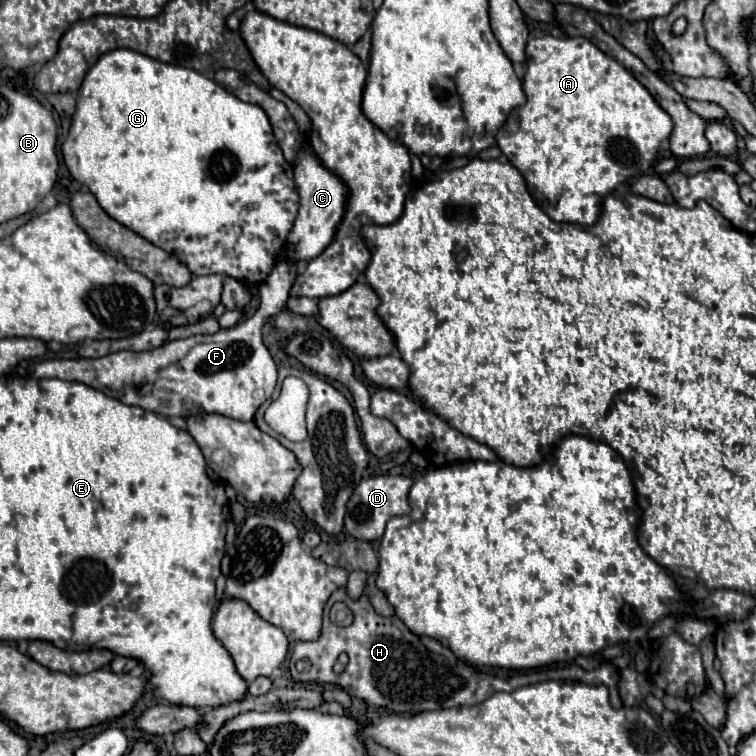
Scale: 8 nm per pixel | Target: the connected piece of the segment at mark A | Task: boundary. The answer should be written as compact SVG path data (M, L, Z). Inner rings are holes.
M533 38L527 42L525 56L527 72L523 76L523 92L527 102L517 110L521 118L519 132L511 132L511 122L505 122L497 130L495 142L507 160L519 168L535 204L539 204L551 220L591 226L599 218L601 202L611 190L653 166L659 144L669 138L673 122L627 68L587 38Z

